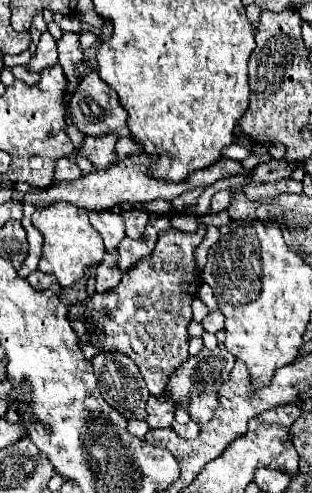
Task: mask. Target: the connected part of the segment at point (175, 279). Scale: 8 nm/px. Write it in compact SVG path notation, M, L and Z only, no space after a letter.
M199 225L195 233L171 229L159 235L153 253L143 257L135 269L127 269L115 289L95 293L69 307L69 323L77 331L79 347L87 359L105 351L119 351L135 361L151 395L165 391L167 377L189 359L187 327L191 323L191 301L201 285L193 251L205 233L207 225Z

